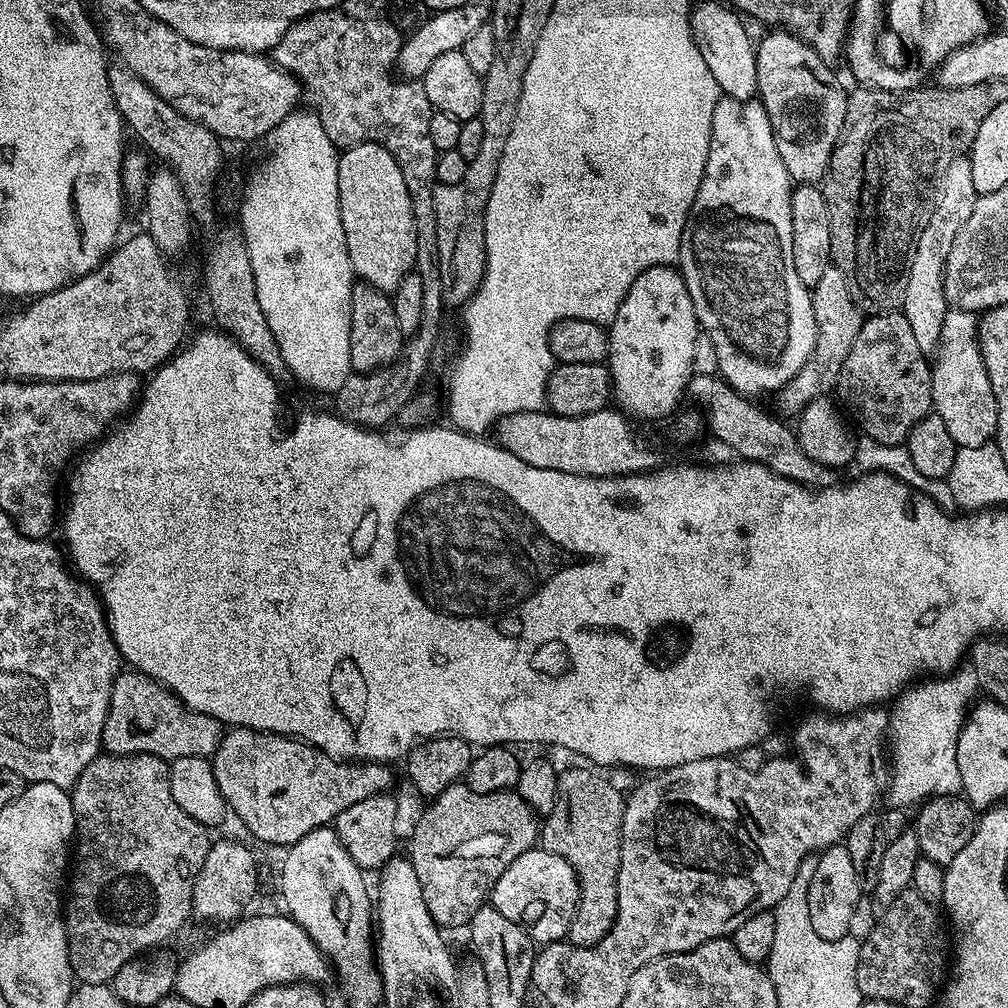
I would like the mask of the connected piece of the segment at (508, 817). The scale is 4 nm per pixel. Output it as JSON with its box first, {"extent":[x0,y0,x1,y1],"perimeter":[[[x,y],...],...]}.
{"extent":[410,782,542,930],"perimeter":[[[457,782],[442,790],[442,794],[435,796],[429,804],[432,805],[421,814],[412,832],[410,859],[418,874],[422,898],[426,902],[426,910],[430,910],[430,918],[434,918],[434,922],[444,930],[460,928],[463,924],[465,927],[471,925],[478,909],[485,907],[494,882],[502,878],[502,870],[506,870],[518,854],[526,854],[526,850],[537,847],[542,824],[536,811],[515,790],[474,794],[467,783]]]}

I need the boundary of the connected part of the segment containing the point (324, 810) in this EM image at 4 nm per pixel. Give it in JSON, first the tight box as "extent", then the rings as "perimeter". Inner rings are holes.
{"extent":[210,728,392,846],"perimeter":[[[237,728],[225,731],[216,753],[210,757],[214,778],[218,778],[218,790],[228,803],[231,815],[244,823],[244,828],[256,840],[264,844],[287,846],[298,842],[310,830],[331,825],[342,810],[362,802],[362,798],[387,793],[392,784],[391,767],[371,762],[345,762],[327,756],[312,744],[280,736],[277,732],[259,732],[253,728]]]}

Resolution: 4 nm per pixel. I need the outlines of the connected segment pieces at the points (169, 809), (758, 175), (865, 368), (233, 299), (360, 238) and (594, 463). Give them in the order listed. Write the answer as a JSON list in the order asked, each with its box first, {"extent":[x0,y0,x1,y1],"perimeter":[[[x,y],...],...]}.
[{"extent":[64,754,210,984],"perimeter":[[[101,754],[90,762],[90,766],[86,766],[86,770],[82,770],[78,782],[70,790],[76,819],[76,834],[74,871],[70,876],[70,891],[66,896],[64,924],[68,928],[68,953],[72,975],[80,984],[108,984],[116,977],[118,970],[122,970],[124,964],[137,959],[136,952],[144,952],[147,948],[170,939],[192,916],[192,891],[210,847],[210,839],[208,840],[210,832],[204,825],[194,822],[194,818],[190,818],[190,814],[186,814],[186,810],[182,810],[182,806],[174,802],[174,794],[170,794],[169,767],[169,761],[150,754],[134,754],[133,756]]]},{"extent":[678,98,816,398],"perimeter":[[[721,98],[714,106],[710,154],[706,158],[702,186],[698,186],[698,194],[694,198],[692,212],[688,215],[688,221],[682,234],[678,271],[686,282],[686,290],[690,290],[697,325],[710,336],[710,342],[713,343],[714,351],[718,356],[717,373],[735,392],[739,392],[741,396],[747,398],[757,398],[756,396],[762,395],[763,392],[774,394],[782,386],[786,386],[786,382],[790,382],[790,378],[794,378],[802,370],[806,358],[810,358],[810,354],[814,350],[814,342],[816,341],[812,294],[809,288],[802,286],[797,272],[794,271],[794,238],[790,222],[790,198],[793,187],[794,182],[790,178],[786,166],[782,166],[782,158],[778,155],[778,146],[774,146],[774,130],[770,126],[770,118],[759,99],[730,100]]]},{"extent":[835,310,933,445],"perimeter":[[[885,310],[865,319],[858,330],[858,338],[854,338],[854,346],[850,346],[850,354],[846,354],[846,362],[842,362],[835,391],[840,392],[838,400],[846,412],[848,407],[847,415],[860,423],[859,431],[880,443],[903,445],[910,430],[914,430],[914,426],[933,411],[930,360],[922,346],[918,346],[914,333],[910,331],[910,322],[906,322],[903,311]]]},{"extent":[204,227,288,377],"perimeter":[[[235,227],[222,229],[216,240],[208,244],[208,253],[204,256],[204,292],[208,295],[213,318],[220,323],[217,325],[233,340],[237,340],[246,354],[258,361],[270,375],[283,377],[288,367],[282,358],[282,350],[278,350],[274,330],[270,330],[270,322],[266,322],[266,314],[262,314],[262,306],[258,306],[250,254],[246,250],[243,236]]]},{"extent":[338,144,418,292],"perimeter":[[[381,144],[343,149],[338,162],[338,202],[353,273],[378,290],[395,292],[398,282],[415,269],[418,254],[412,199],[396,159]]]},{"extent":[494,406,658,476],"perimeter":[[[612,406],[598,410],[594,414],[582,414],[581,416],[557,416],[547,410],[541,410],[541,412],[533,410],[531,412],[519,412],[513,416],[505,416],[503,420],[499,421],[494,436],[500,447],[510,450],[510,454],[514,454],[514,458],[522,458],[522,462],[530,462],[530,466],[538,466],[542,470],[562,470],[562,474],[574,474],[575,476],[630,476],[637,472],[651,472],[658,464],[656,452],[632,429],[631,423],[633,424],[633,421],[623,411]]]}]

